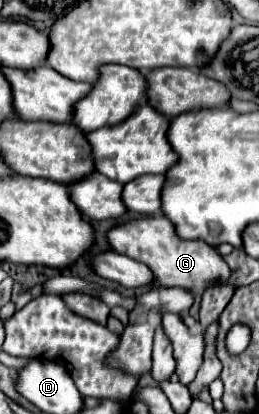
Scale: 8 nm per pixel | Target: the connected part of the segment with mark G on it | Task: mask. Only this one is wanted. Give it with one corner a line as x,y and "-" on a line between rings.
163,214
147,216
147,218
139,218
139,220
131,220
121,226
115,226
109,232
109,242
115,252
129,254
131,258
147,264
155,272
157,286
165,286
165,288
179,286
179,288
201,292
207,286
227,282
231,276
231,268
223,260
223,256
217,252
217,248
201,240
179,238
173,222
169,222
169,218
163,218

